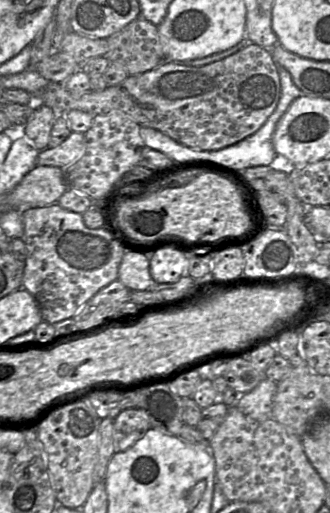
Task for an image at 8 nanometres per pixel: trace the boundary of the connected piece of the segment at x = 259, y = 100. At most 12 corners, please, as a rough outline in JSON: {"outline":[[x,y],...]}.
{"outline":[[255,43],[166,60],[102,91],[49,82],[57,114],[123,112],[198,150],[254,134],[281,95]]}

